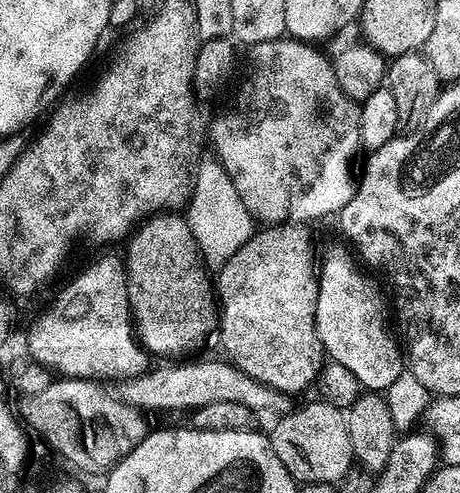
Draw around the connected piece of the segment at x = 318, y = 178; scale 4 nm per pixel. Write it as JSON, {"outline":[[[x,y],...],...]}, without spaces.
{"outline":[[[290,37],[250,44],[251,76],[244,81],[243,88],[240,89],[239,96],[235,99],[235,104],[224,115],[217,116],[211,123],[211,143],[215,146],[214,154],[227,171],[228,177],[232,179],[241,201],[244,202],[252,216],[259,221],[264,219],[262,222],[267,225],[287,225],[292,221],[303,221],[299,219],[323,219],[326,215],[331,214],[334,216],[342,211],[345,205],[349,205],[349,197],[353,197],[355,192],[356,180],[353,175],[351,179],[351,162],[354,161],[355,154],[360,154],[361,151],[359,145],[360,104],[356,100],[350,99],[341,89],[341,85],[337,85],[332,60],[326,54],[323,56],[315,47],[318,46]]]}

